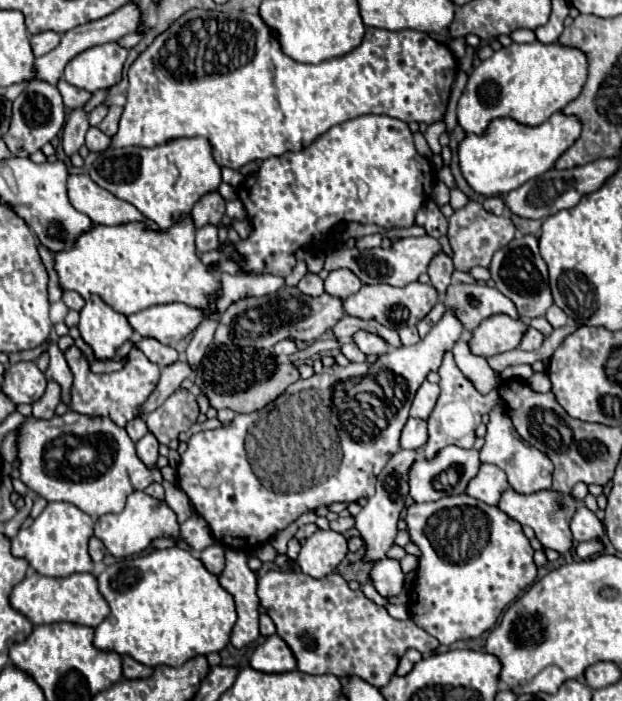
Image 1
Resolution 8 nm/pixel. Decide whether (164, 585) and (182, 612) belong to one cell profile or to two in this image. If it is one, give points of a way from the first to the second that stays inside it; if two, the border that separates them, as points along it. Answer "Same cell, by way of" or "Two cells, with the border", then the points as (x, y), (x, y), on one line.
Same cell, by way of (171, 600)

